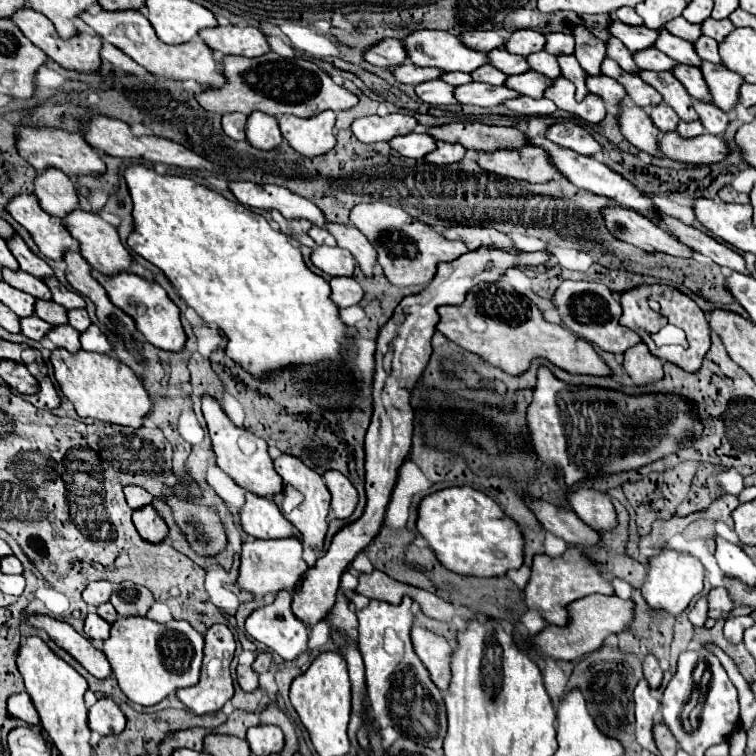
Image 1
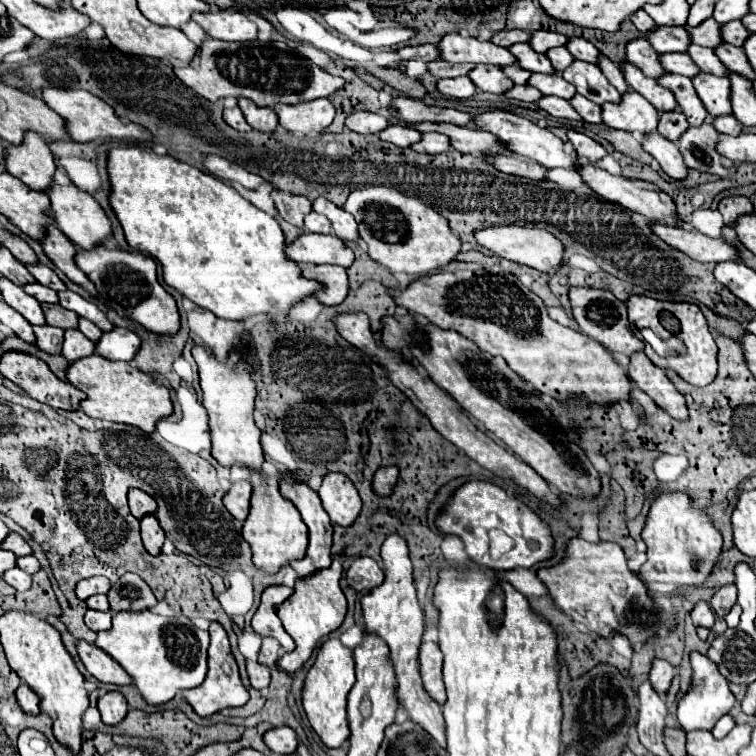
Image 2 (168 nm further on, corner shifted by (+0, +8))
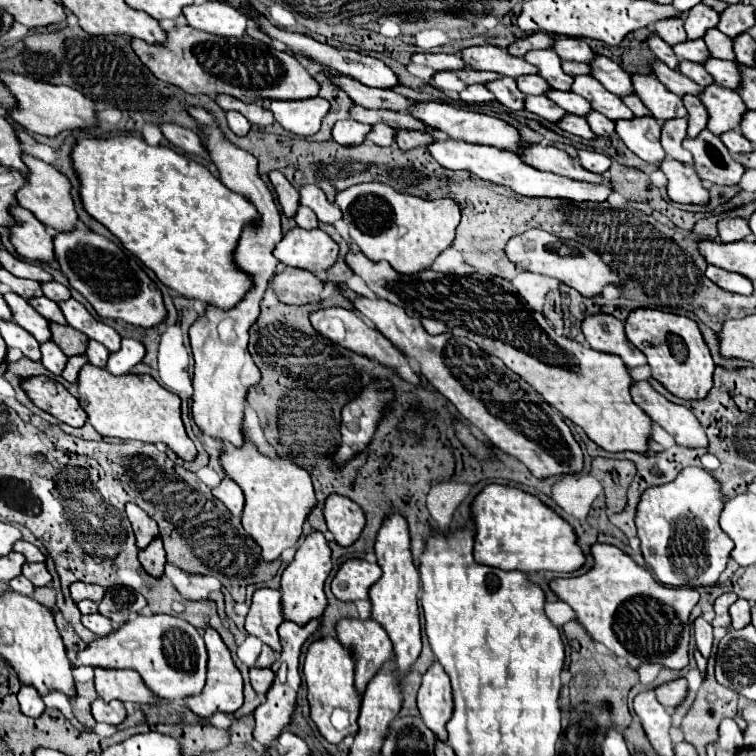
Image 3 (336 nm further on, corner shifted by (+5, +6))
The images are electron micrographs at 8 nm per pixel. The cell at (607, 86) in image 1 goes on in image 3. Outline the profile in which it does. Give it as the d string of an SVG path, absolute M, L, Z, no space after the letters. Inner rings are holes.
M650 116L634 120L618 120L616 134L636 156L640 156L648 164L658 166L666 158L666 152L660 146L660 126Z

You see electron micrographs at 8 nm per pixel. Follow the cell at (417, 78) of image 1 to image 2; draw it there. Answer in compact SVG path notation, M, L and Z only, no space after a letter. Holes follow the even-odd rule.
M433 60L427 64L427 70L431 76L435 78L455 78L455 76L465 76L467 70L471 70L473 66L467 64L451 64L445 60Z

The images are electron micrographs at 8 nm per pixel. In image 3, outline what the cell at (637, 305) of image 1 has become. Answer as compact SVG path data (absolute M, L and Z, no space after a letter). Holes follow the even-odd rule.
M638 308L638 310L632 310L628 320L626 320L626 338L638 350L644 352L644 356L648 358L648 366L652 370L652 378L656 378L670 394L674 394L676 398L682 398L682 400L706 398L706 394L712 388L714 362L712 362L710 350L708 350L694 320L690 320L688 316L678 316L678 314L670 314L670 312L662 312L662 310ZM670 334L678 334L690 350L688 360L684 364L678 364L676 358L670 354L670 348L668 348Z

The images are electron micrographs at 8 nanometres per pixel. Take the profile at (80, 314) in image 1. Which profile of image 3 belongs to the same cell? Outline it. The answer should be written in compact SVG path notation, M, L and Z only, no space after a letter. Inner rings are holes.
M90 340L86 356L88 356L88 362L90 362L90 364L100 366L100 368L106 368L106 362L108 362L110 352L106 352L106 348L102 348L102 344L98 344L98 342Z

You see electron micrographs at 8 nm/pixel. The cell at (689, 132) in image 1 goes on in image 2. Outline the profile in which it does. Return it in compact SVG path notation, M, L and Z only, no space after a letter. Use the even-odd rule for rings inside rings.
M705 122L697 128L687 128L679 138L679 152L689 168L697 168L701 172L711 172L719 178L731 176L735 172L735 162L719 156L715 152L717 130Z

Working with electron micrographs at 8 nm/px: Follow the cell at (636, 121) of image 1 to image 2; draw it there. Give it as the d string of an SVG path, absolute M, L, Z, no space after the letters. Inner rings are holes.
M649 132L649 134L643 134L641 144L643 144L643 150L649 152L671 178L675 178L675 180L685 178L687 166L679 154L675 142L669 142L659 132Z

